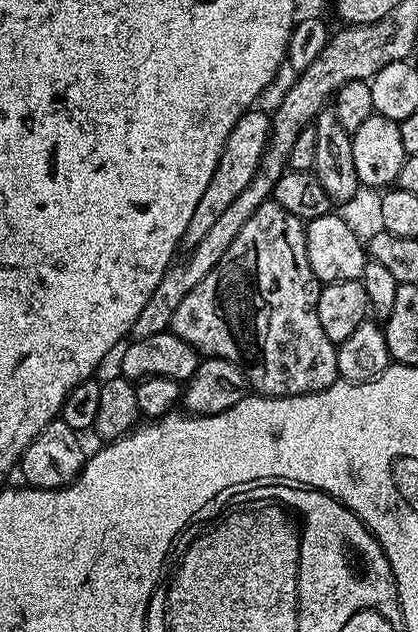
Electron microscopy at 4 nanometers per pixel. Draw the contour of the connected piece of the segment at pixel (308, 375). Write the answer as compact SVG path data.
M267 201L259 208L255 208L251 220L247 220L247 224L243 224L243 228L239 228L239 236L235 236L235 240L231 240L231 248L227 248L227 252L223 252L223 260L219 260L219 264L215 264L215 268L211 268L211 272L207 272L205 279L194 290L187 292L187 296L183 296L183 304L179 304L179 308L175 308L175 316L173 317L172 333L187 340L187 344L191 344L197 349L198 355L231 360L236 366L241 367L245 374L246 383L256 393L264 394L270 398L315 396L320 390L330 389L339 378L337 346L331 340L327 340L327 332L323 332L323 324L319 324L317 305L319 304L322 283L318 282L315 272L311 272L311 264L307 260L305 228L306 223L291 216L291 212L287 212L275 201Z

